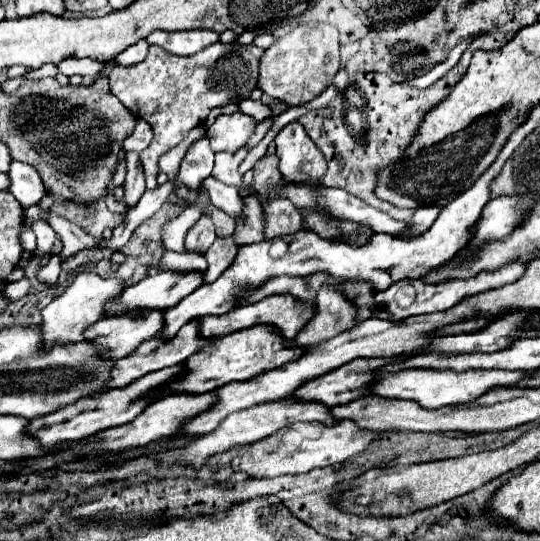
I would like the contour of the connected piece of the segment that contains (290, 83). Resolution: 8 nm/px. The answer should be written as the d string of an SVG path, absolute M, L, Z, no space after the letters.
M308 22L296 26L282 38L276 38L260 58L260 78L258 88L288 106L302 106L322 94L336 76L340 68L340 42L338 30L330 24Z

